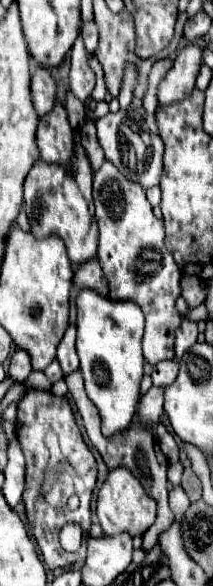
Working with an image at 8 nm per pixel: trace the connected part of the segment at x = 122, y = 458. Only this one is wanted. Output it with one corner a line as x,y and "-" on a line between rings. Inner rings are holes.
76,370
72,374
66,374
64,380
66,380
68,390
70,390
70,394
72,394
74,402
76,402
76,408
78,408
78,412
82,416
86,434
88,434
90,442
94,444
94,448
100,452
100,456
102,456
104,464
108,466
108,470
114,470
114,468
126,468
126,470
130,470
138,478
138,482
144,486
146,494
156,500
156,508
158,508
156,510
156,522
148,528
148,532
142,538
142,550
154,548
156,546
156,538
160,538
160,534
164,534
164,530
168,530
168,526
172,526
172,510
168,508
168,480
166,480
168,460
162,454
156,436
152,436
152,432
146,430
146,428
142,428
138,422
134,422
128,430
124,430
120,434
114,434
114,436
108,436
108,438
102,436
102,432
100,432
100,420
98,420
98,410
92,404
92,400
86,396
82,374

